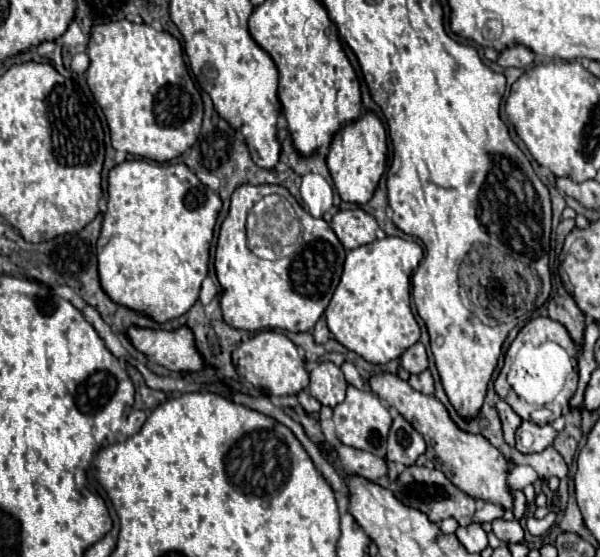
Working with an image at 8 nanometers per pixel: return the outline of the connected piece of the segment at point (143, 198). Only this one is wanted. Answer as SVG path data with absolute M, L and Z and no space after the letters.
M140 159L116 165L108 175L108 211L104 213L98 237L98 273L104 291L130 309L164 323L184 315L200 295L200 285L208 275L210 243L222 199L208 189L190 169L171 182L163 182Z

